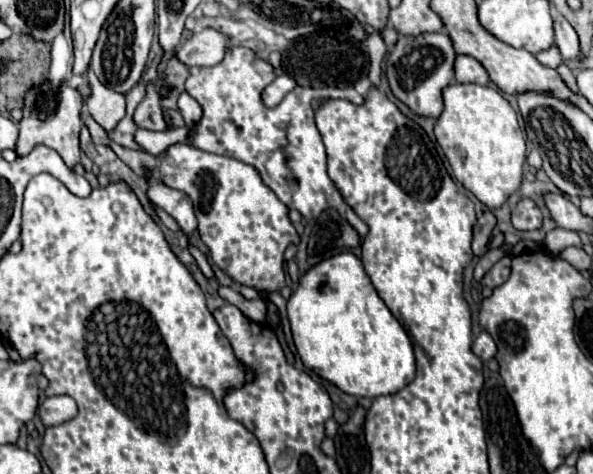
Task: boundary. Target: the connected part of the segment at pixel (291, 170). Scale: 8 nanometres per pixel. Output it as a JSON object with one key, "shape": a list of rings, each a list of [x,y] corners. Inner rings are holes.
{"shape":[[[230,45],[226,57],[218,65],[194,69],[186,81],[186,91],[202,105],[204,115],[194,127],[192,145],[252,165],[260,173],[262,183],[268,185],[288,209],[300,211],[302,217],[316,219],[324,209],[336,209],[360,237],[366,237],[368,225],[342,199],[334,181],[326,173],[326,149],[316,129],[312,109],[312,99],[346,99],[360,105],[364,97],[352,87],[296,87],[278,107],[270,109],[260,97],[270,83],[272,65],[246,47]]]}

